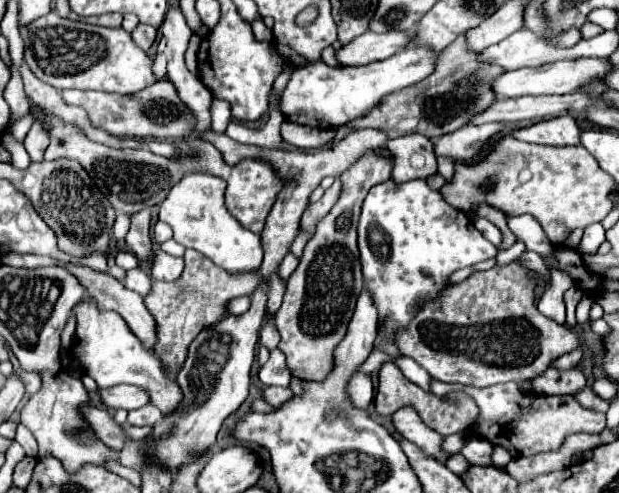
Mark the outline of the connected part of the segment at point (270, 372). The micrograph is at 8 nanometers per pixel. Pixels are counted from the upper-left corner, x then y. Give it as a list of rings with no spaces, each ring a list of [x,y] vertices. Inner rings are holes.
[[[278,347],[272,349],[270,353],[272,355],[269,356],[269,360],[259,370],[259,379],[264,377],[264,383],[266,385],[282,385],[282,387],[288,387],[292,375],[290,375],[290,371],[286,367],[286,355]]]

